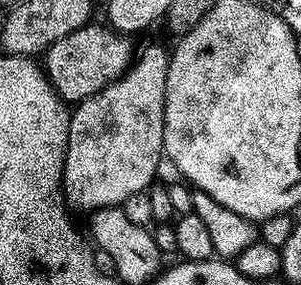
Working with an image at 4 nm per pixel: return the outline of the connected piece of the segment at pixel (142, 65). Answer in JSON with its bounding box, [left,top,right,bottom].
[62,46,170,208]

